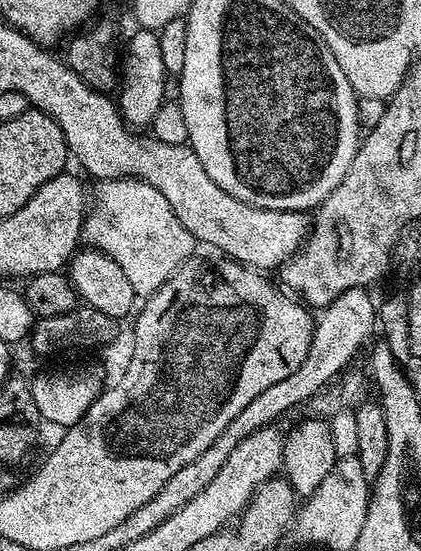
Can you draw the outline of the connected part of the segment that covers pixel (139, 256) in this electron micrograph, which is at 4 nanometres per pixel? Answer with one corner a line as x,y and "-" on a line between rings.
110,178
99,183
94,194
94,205
90,213
84,219
82,242
85,247
100,250
106,256
114,260
122,268
123,275
133,285
136,296
147,296
154,293
166,280
170,280
172,273
183,262
193,257
192,249
198,246
196,238
186,228
182,228
182,220
174,216
174,208
170,208
170,200
158,192
150,184
146,184
137,178

